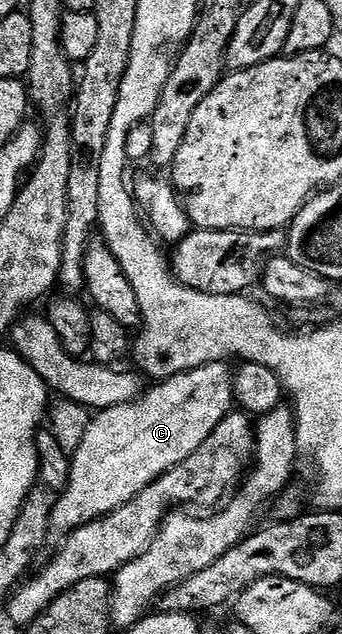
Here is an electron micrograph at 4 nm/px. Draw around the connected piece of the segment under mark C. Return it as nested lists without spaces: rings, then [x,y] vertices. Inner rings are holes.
[[[226,362],[217,364],[205,364],[204,366],[196,366],[196,370],[188,370],[181,372],[175,376],[169,377],[165,382],[158,382],[155,388],[147,387],[142,395],[134,401],[133,404],[121,404],[120,406],[112,406],[104,408],[93,413],[88,430],[84,433],[83,441],[75,450],[70,458],[70,477],[68,478],[68,486],[53,501],[50,509],[50,535],[54,538],[65,538],[73,534],[80,526],[84,526],[88,522],[98,520],[102,516],[107,516],[109,512],[114,512],[120,506],[124,506],[128,502],[132,502],[132,498],[136,498],[140,493],[148,487],[152,482],[159,480],[168,470],[172,470],[180,462],[184,462],[192,454],[196,454],[196,450],[200,450],[200,446],[204,446],[204,442],[208,438],[208,434],[212,434],[212,430],[216,430],[216,426],[220,426],[220,422],[226,416],[230,415],[235,407],[234,403],[234,377],[232,375],[231,365]]]

